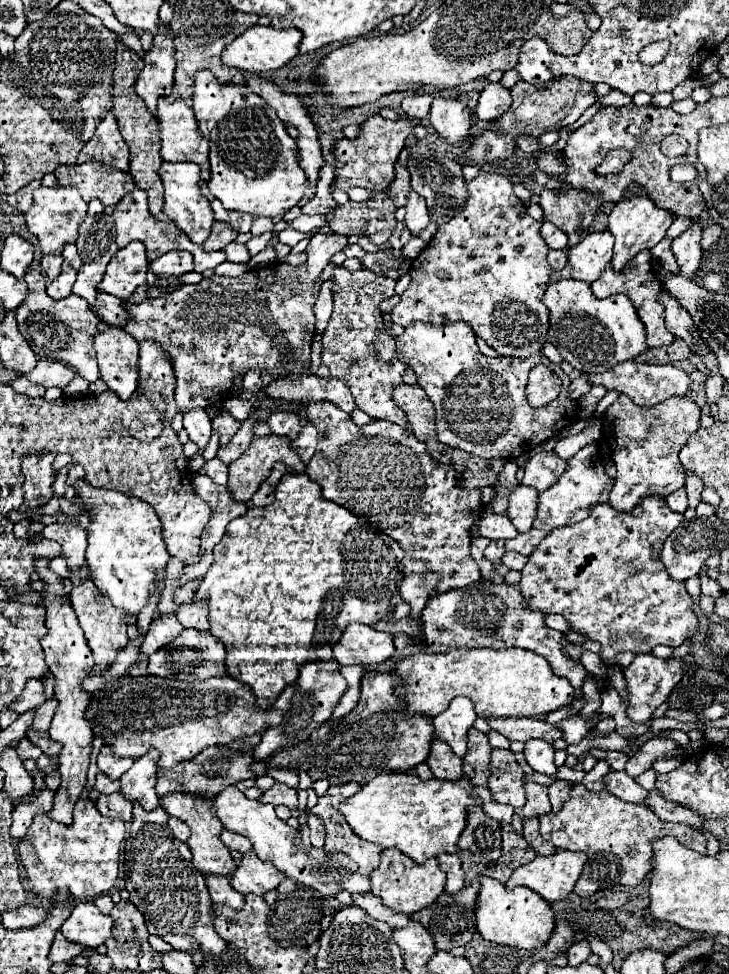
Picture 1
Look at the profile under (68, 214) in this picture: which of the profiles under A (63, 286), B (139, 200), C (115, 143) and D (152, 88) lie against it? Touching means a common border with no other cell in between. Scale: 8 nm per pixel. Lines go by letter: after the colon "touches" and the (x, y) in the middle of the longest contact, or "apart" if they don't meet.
A: apart
B: apart
C: apart
D: apart

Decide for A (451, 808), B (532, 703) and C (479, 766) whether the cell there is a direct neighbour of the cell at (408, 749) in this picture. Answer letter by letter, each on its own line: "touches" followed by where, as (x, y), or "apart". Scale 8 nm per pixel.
A: touches (384, 771)
B: touches (405, 700)
C: apart

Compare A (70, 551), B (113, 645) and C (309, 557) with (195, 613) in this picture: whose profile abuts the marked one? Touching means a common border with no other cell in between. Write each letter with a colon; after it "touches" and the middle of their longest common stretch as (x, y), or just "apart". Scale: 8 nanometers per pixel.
A: apart
B: apart
C: touches (207, 610)

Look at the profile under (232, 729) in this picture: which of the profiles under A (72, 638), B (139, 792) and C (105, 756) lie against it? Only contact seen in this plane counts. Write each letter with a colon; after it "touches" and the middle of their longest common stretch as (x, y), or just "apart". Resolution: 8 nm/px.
A: touches (88, 717)
B: touches (148, 751)
C: touches (118, 755)

